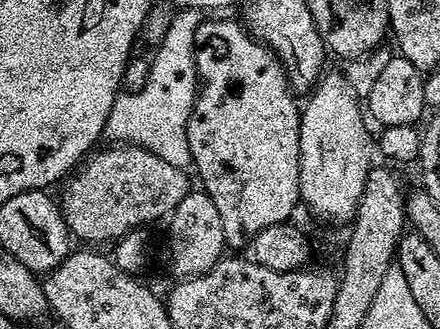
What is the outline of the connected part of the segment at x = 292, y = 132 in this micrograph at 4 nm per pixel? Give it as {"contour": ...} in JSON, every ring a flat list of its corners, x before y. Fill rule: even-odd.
{"contour":[[205,18,200,24,196,34,196,74,199,79,199,87,196,92,196,104,188,118,188,140,190,141,190,153,192,163,200,174,202,189,214,201,218,209,218,217,222,217,222,229,224,230,224,241,229,248,243,248,256,234,270,225,289,222,293,218,292,210,300,198,300,113,301,108,296,107,297,96,294,94,287,72,283,64,277,59,269,47,265,47,261,40,253,37,243,22,235,23,232,19,208,19]]}

